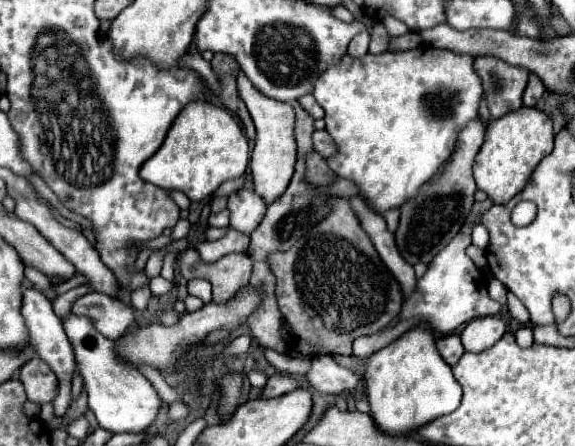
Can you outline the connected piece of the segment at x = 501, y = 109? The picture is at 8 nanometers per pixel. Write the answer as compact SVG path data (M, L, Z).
M477 57L475 71L483 79L483 89L489 105L491 119L499 119L523 107L523 91L527 85L529 71L523 67L513 67L495 57Z

